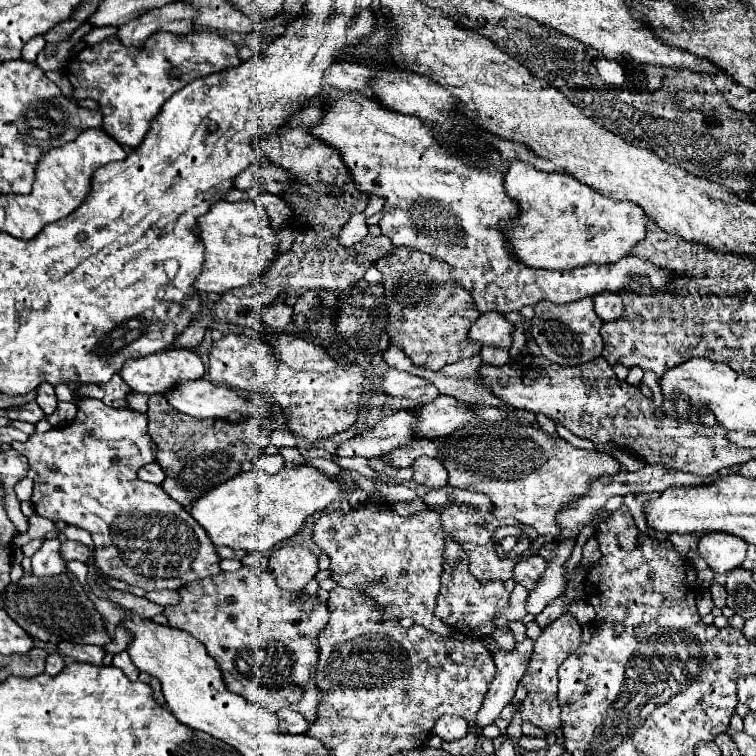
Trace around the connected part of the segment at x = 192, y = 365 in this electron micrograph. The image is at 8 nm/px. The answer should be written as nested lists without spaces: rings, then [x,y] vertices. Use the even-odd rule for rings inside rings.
[[[165,349],[141,359],[131,359],[125,361],[123,369],[119,371],[119,375],[123,377],[123,381],[137,393],[165,393],[167,389],[171,389],[173,383],[177,381],[185,381],[185,379],[201,379],[205,373],[203,361],[191,351],[191,349]]]

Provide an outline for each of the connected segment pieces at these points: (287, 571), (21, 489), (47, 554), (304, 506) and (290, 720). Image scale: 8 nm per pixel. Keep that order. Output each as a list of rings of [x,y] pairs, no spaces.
[[[285,545],[271,553],[269,571],[285,591],[301,591],[319,571],[317,557],[301,545]]]
[[[24,477],[14,487],[17,498],[20,502],[29,502],[33,493],[33,480]]]
[[[47,539],[41,549],[31,557],[33,561],[33,573],[39,577],[55,577],[59,573],[65,573],[63,567],[63,555],[61,555],[61,541],[59,539]]]
[[[311,465],[281,469],[277,475],[269,475],[255,467],[205,493],[191,505],[189,513],[215,545],[263,553],[299,533],[307,517],[329,507],[345,489],[347,485],[343,479],[331,479]]]
[[[279,709],[277,711],[277,719],[279,719],[279,731],[285,731],[285,733],[305,733],[309,729],[309,721],[305,717],[301,717],[301,713],[295,713],[295,711],[289,711],[289,709]]]

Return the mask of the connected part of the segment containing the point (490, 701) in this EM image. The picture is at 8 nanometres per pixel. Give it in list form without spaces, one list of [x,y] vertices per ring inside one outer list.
[[[523,639],[521,643],[515,645],[513,653],[503,653],[499,647],[491,649],[497,675],[495,681],[489,685],[489,691],[485,695],[485,703],[481,707],[481,717],[477,717],[477,725],[489,725],[493,723],[501,711],[511,703],[515,689],[519,685],[519,679],[523,677],[529,657],[533,653],[533,639]]]

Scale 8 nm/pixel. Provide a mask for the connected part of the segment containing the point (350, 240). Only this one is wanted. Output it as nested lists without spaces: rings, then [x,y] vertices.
[[[359,213],[359,215],[353,215],[345,225],[343,225],[343,229],[341,229],[341,233],[339,233],[339,241],[341,243],[345,243],[345,247],[349,245],[355,245],[355,243],[359,243],[363,237],[367,235],[367,217],[365,217],[365,213]]]

